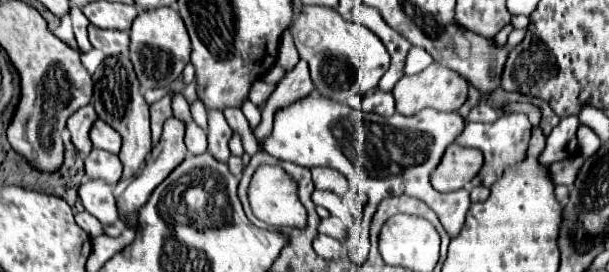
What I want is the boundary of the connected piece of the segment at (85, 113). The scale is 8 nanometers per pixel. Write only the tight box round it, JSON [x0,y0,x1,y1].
[67,105,97,157]

